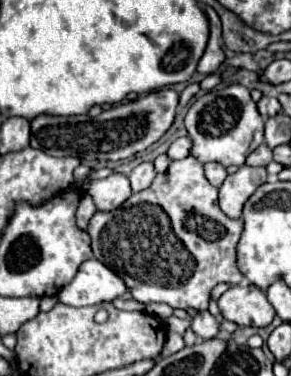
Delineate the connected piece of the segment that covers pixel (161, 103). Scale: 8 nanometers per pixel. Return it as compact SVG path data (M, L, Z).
M163 88L151 94L145 94L129 104L113 106L111 110L101 112L97 118L89 114L81 116L47 116L41 114L31 120L31 148L43 150L51 156L77 156L91 164L117 162L131 158L137 152L147 150L155 144L173 124L179 104L179 94L171 88Z

